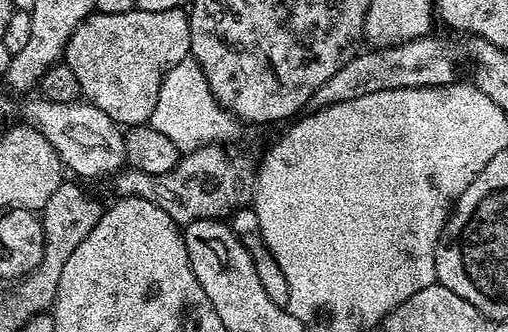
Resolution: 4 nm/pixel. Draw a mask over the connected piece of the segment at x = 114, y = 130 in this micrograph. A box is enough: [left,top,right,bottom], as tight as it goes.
[22,98,125,176]

